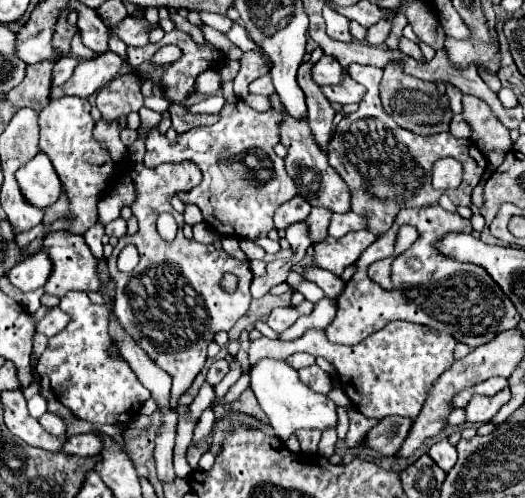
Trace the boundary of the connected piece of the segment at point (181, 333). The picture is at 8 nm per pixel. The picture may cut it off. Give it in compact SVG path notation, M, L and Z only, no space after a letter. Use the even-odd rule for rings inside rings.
M130 163L130 175L136 187L136 199L130 209L138 217L140 229L132 237L122 237L116 243L114 253L108 257L110 277L116 283L114 313L126 333L172 377L170 405L176 407L178 397L192 385L194 377L204 367L206 347L214 341L214 335L218 331L230 331L234 323L246 315L252 301L252 273L248 261L238 261L224 251L218 251L214 245L202 245L196 239L184 237L184 219L168 201L174 193L202 183L202 171L196 163L162 163L158 167ZM164 211L172 213L178 223L178 235L174 241L164 241L156 231L156 219ZM128 243L138 247L140 263L132 273L122 273L116 267L116 259ZM226 271L240 279L234 293L226 293L220 287L220 279Z

